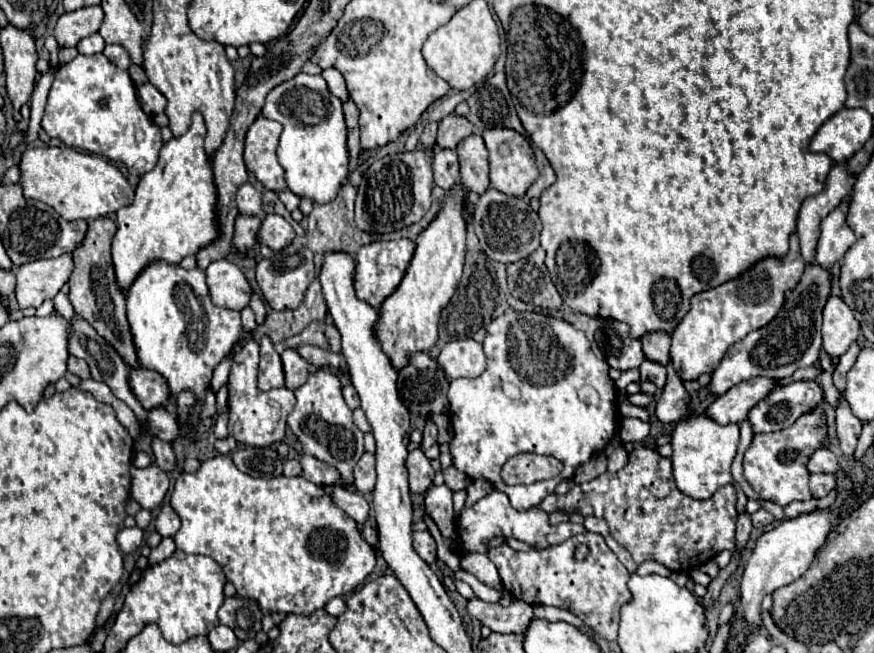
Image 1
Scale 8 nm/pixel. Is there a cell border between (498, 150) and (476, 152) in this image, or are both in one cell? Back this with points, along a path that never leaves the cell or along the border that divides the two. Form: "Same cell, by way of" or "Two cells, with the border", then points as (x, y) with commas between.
Two cells, with the border (481, 132), (483, 140), (485, 141), (485, 146), (488, 150), (488, 159), (490, 164), (490, 187)

